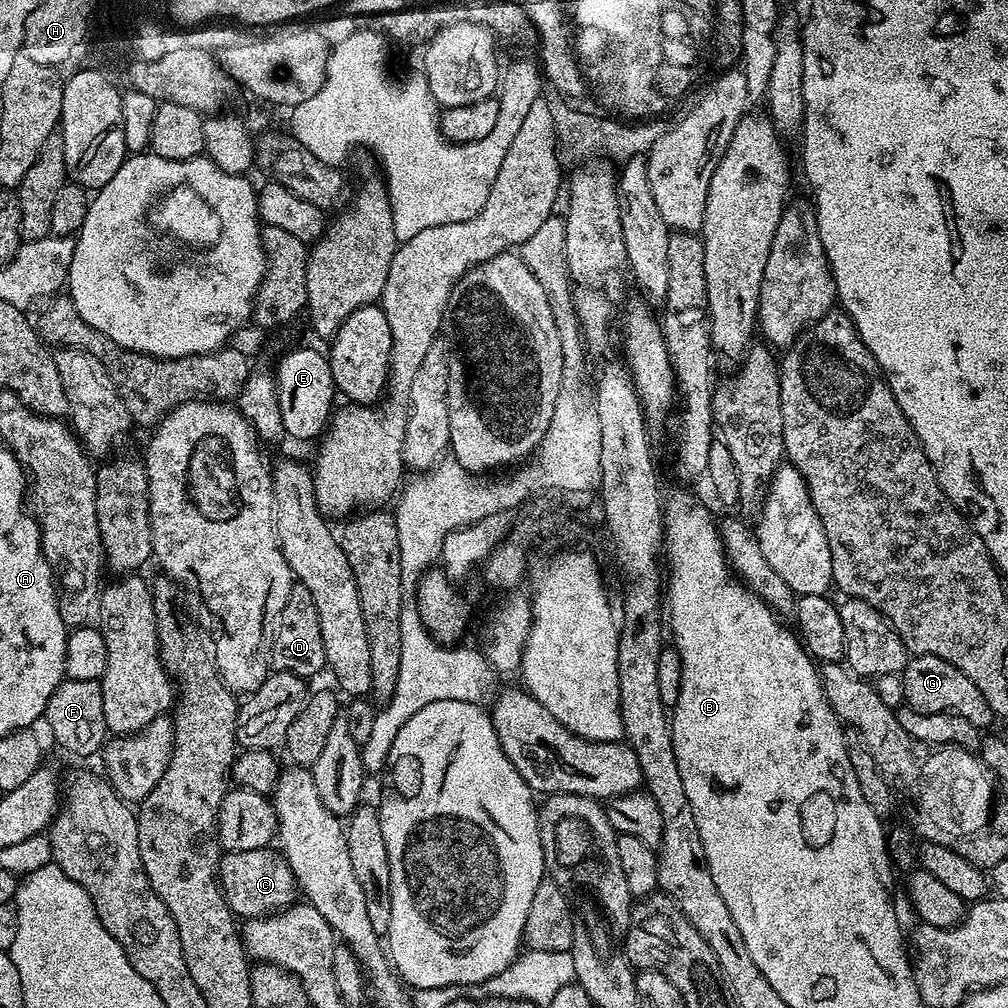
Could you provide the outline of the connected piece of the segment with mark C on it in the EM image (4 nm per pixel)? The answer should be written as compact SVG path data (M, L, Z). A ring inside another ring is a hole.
M271 847L224 852L218 865L218 879L230 910L240 918L271 916L273 912L282 912L298 896L296 879L286 858Z

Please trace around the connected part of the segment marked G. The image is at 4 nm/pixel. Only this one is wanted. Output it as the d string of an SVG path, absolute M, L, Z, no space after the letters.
M934 654L925 656L912 656L902 673L905 686L905 696L903 703L912 708L915 712L922 714L942 714L943 712L953 712L958 714L958 718L966 718L976 728L988 730L994 721L994 713L990 702L986 702L982 690L958 670L946 658L938 658Z

